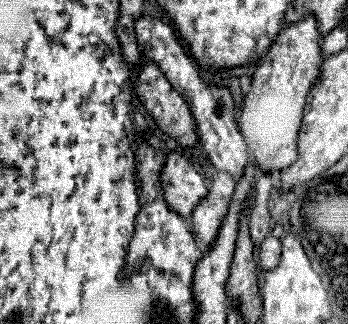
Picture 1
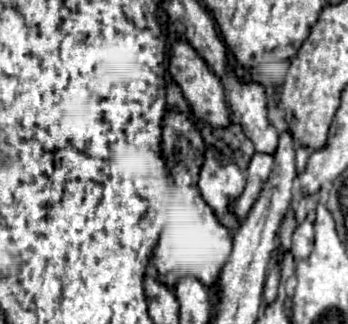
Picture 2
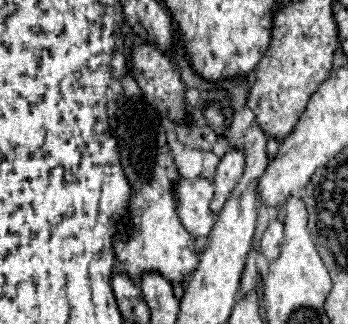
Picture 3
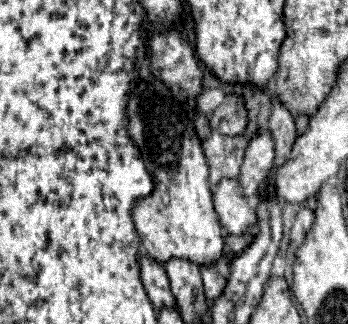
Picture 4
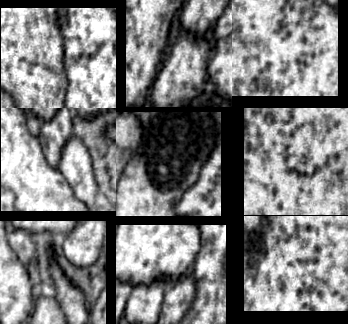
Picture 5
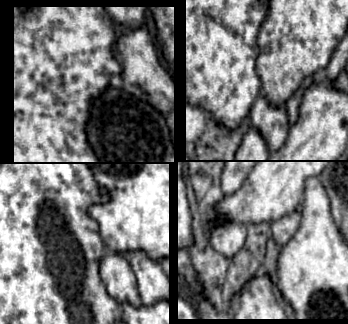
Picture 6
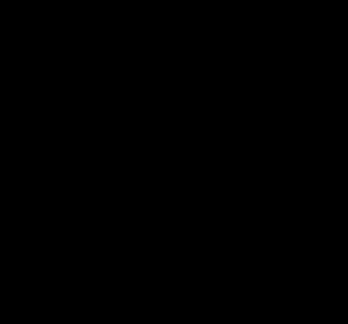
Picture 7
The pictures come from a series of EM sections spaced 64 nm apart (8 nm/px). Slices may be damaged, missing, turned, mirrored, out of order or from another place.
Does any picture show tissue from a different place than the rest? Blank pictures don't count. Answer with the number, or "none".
none

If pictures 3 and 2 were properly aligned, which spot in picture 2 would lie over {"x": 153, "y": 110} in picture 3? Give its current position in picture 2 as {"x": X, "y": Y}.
{"x": 187, "y": 104}

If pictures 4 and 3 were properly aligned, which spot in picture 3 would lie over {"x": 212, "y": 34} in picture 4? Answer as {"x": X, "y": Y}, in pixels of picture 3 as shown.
{"x": 191, "y": 41}

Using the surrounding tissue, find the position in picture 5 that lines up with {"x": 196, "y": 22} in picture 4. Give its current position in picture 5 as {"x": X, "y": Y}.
{"x": 156, "y": 42}

